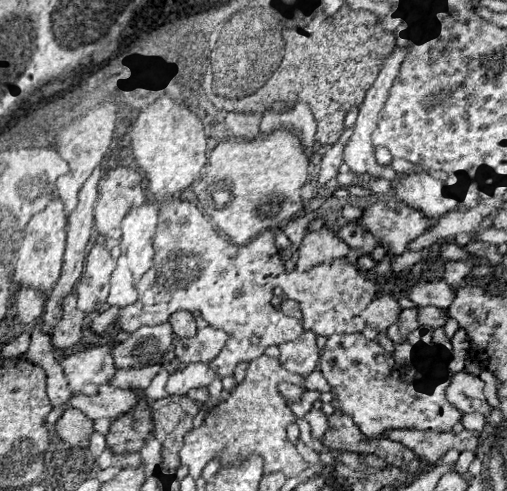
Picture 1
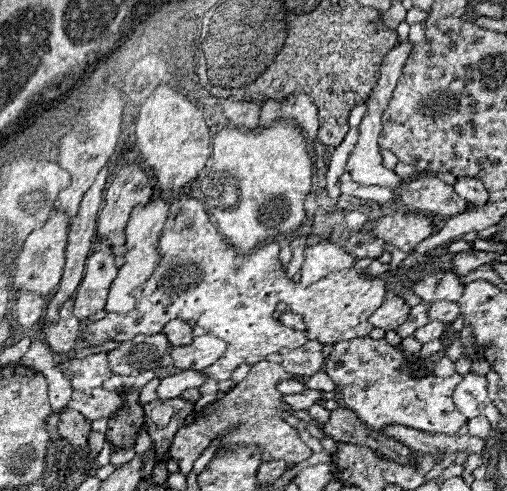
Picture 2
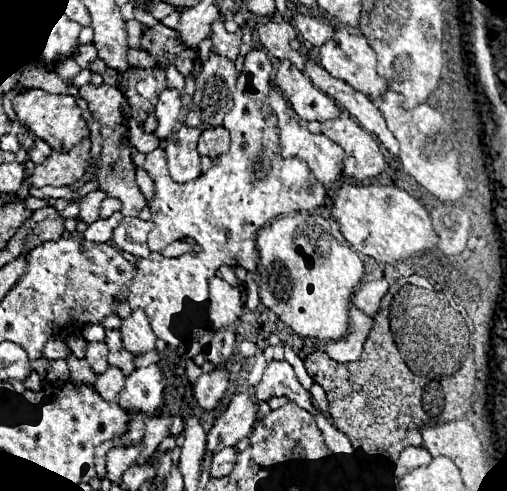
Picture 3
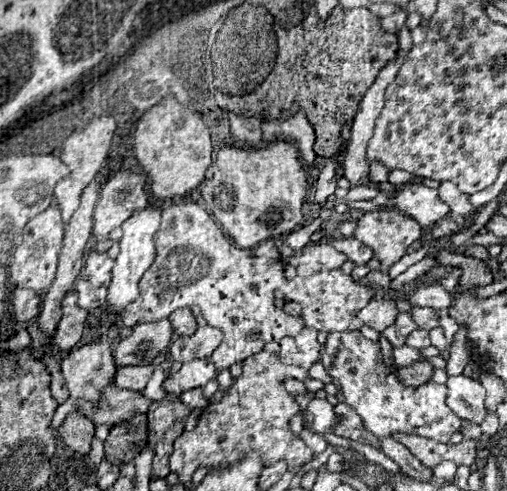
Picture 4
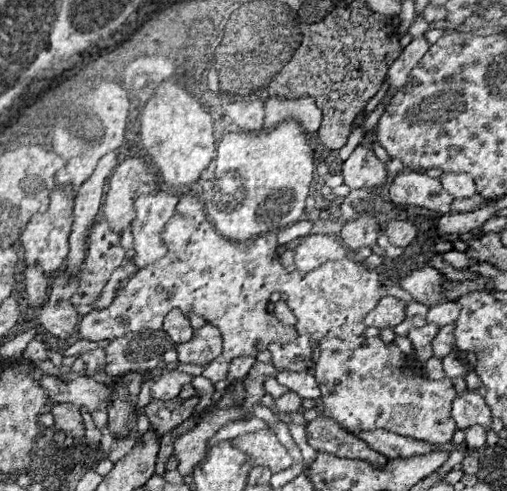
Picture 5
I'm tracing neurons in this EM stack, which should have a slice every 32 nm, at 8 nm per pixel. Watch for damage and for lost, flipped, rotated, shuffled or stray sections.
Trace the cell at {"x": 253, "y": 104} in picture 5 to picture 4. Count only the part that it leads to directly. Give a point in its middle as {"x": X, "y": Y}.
{"x": 245, "y": 131}

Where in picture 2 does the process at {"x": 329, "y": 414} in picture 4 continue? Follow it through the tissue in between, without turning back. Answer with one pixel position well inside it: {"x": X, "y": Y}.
{"x": 318, "y": 411}

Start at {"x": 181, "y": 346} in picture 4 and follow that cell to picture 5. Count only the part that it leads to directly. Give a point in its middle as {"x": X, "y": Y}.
{"x": 207, "y": 344}

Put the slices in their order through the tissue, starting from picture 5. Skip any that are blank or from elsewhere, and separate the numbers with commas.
5, 3, 2, 1, 4

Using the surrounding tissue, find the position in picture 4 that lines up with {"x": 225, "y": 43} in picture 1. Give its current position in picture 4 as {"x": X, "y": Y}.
{"x": 224, "y": 37}

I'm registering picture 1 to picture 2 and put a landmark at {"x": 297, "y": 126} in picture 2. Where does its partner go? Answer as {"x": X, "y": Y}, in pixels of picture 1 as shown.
{"x": 295, "y": 129}

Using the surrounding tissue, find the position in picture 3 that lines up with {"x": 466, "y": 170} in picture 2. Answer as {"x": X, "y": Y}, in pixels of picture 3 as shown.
{"x": 237, "y": 467}

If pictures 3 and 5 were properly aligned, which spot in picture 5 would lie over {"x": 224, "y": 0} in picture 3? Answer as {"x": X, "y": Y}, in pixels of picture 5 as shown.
{"x": 59, "y": 382}

